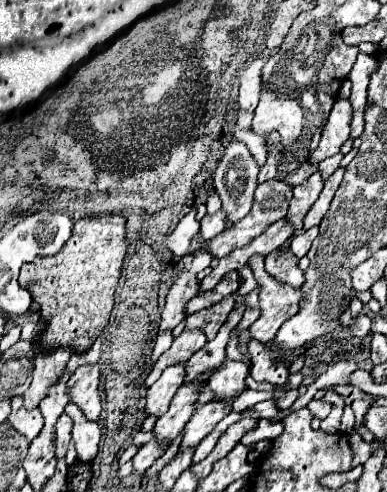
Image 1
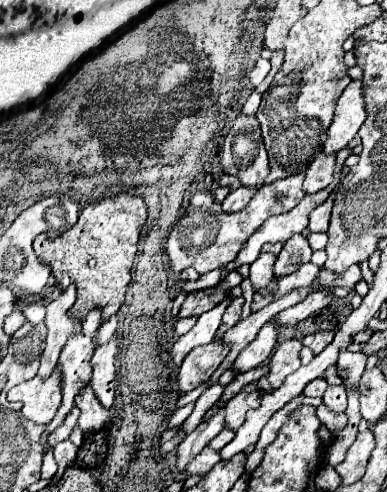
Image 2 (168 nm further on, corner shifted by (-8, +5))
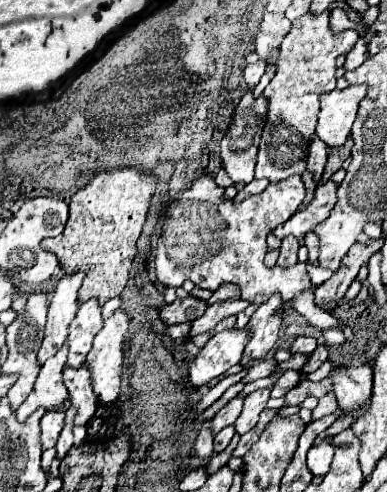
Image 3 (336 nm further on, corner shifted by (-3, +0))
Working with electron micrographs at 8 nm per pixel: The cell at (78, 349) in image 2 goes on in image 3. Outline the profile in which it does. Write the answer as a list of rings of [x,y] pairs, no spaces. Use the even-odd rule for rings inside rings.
[[[97,299],[85,301],[75,315],[71,329],[69,329],[69,337],[67,337],[67,343],[69,343],[67,365],[69,367],[81,367],[85,363],[93,337],[99,333],[101,327],[103,327],[101,305],[97,303]]]

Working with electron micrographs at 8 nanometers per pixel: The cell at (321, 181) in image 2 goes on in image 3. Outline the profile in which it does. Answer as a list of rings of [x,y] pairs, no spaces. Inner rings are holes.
[[[315,135],[311,139],[311,147],[307,155],[307,169],[313,173],[315,179],[321,179],[325,163],[327,163],[327,145],[323,145],[323,141]]]

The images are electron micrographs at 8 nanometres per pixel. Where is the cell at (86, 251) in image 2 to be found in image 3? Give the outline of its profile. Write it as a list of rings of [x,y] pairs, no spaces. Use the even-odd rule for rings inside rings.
[[[131,167],[95,171],[89,183],[75,193],[75,225],[65,225],[59,237],[43,241],[43,249],[59,257],[65,273],[85,271],[85,281],[79,289],[81,303],[97,297],[103,305],[107,299],[121,295],[137,255],[137,239],[111,237],[111,233],[141,233],[155,185],[157,177],[153,173],[139,173]]]

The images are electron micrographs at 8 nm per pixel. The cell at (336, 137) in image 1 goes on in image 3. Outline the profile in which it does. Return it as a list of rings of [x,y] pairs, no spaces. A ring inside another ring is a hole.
[[[349,85],[343,91],[333,89],[329,93],[323,93],[317,135],[327,147],[337,147],[347,141],[359,101],[365,97],[365,91],[367,85]]]

